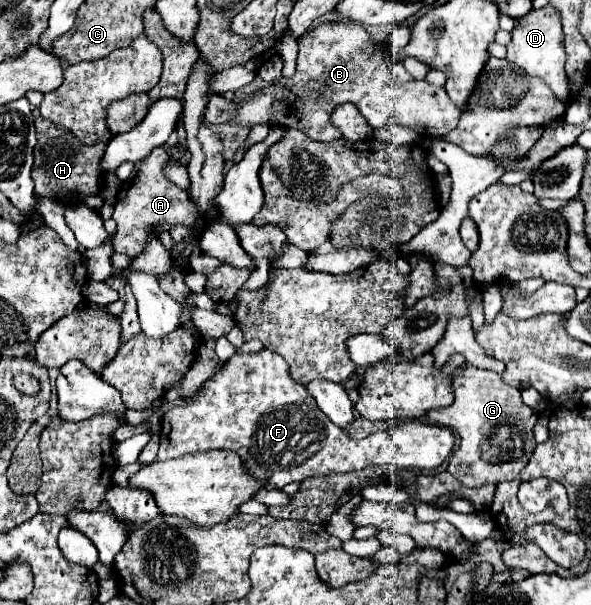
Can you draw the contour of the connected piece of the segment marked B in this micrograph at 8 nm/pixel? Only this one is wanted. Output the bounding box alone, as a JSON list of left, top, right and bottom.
[203,23,459,141]

